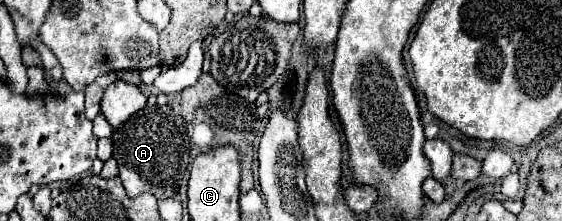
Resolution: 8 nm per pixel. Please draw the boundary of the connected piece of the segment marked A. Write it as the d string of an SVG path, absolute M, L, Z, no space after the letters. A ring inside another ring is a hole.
M147 105L145 109L135 113L131 119L127 119L119 129L113 131L113 159L119 165L119 177L131 199L141 193L153 193L157 199L171 197L179 189L181 179L189 165L189 137L185 133L183 119L173 113L171 105L163 105L163 107Z

